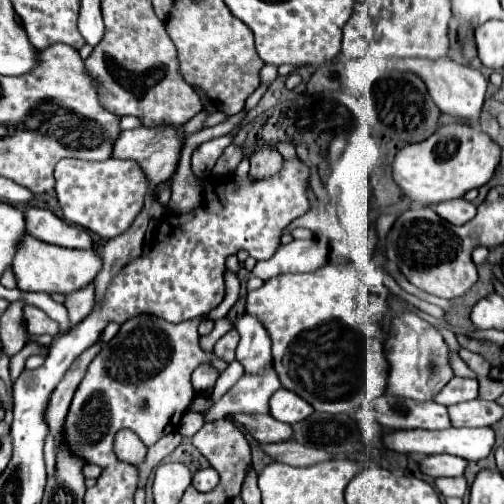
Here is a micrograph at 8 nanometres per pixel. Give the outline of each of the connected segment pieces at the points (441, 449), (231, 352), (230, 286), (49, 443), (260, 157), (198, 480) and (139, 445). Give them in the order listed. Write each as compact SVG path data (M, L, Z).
M451 427L451 429L443 429L443 431L423 431L423 429L390 431L384 435L383 443L387 449L399 451L399 453L425 453L425 455L449 453L449 455L463 457L467 461L481 461L495 447L495 431L491 427L479 427L479 429L455 429L455 427Z
M235 329L227 331L217 343L215 343L215 355L219 359L223 359L225 363L231 363L235 361L235 347L239 343L239 333Z
M227 269L225 271L225 299L223 299L223 303L219 303L219 307L209 311L207 315L221 315L221 317L225 317L227 311L237 301L237 297L239 297L239 279L237 279L237 275L233 271Z
M48 435L45 439L44 458L45 458L46 471L48 476L50 476L55 472L56 467L54 439L51 435Z
M261 147L251 155L251 169L249 177L259 181L259 179L269 179L271 175L277 175L283 167L283 157L279 155L277 149L273 147Z
M211 467L199 469L199 471L193 475L193 487L195 487L197 491L203 491L203 493L213 491L213 489L217 487L217 483L219 483L219 473L217 473L215 469L211 469Z
M122 429L115 436L113 450L119 460L138 465L144 461L148 448L134 432Z

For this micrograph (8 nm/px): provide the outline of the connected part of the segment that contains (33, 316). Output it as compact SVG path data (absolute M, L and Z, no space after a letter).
M27 305L27 319L29 319L29 333L33 335L55 335L59 333L59 323L53 321L51 317L47 317L41 309Z

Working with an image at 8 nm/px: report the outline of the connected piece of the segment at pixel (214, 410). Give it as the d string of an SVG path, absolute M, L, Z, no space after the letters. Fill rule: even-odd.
M269 367L261 375L243 375L237 381L237 385L205 413L205 421L219 419L231 413L247 413L247 415L263 413L265 415L269 413L269 399L277 389L281 389L281 383L273 367Z

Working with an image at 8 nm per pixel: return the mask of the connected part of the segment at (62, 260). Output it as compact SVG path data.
M31 235L23 239L23 245L17 249L15 259L13 259L13 271L17 277L17 285L23 291L41 291L41 293L73 293L97 277L97 273L103 267L101 253L97 249L81 251L81 249L65 249L57 245L43 243Z

